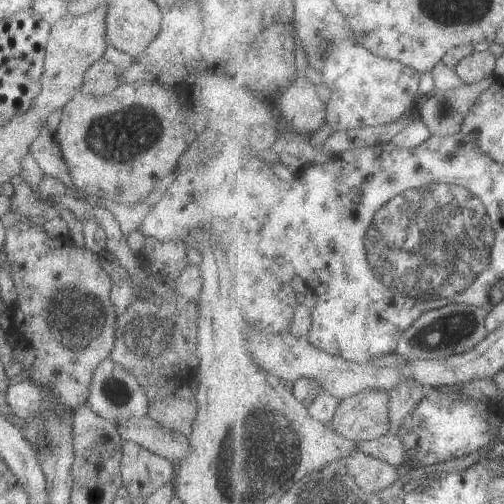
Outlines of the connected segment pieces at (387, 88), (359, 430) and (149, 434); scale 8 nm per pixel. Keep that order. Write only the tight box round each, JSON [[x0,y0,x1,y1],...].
[[324,40,424,130],[334,390,391,443],[114,416,191,466]]

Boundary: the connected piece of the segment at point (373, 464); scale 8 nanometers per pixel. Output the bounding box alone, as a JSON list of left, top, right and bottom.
[344,451,400,494]

